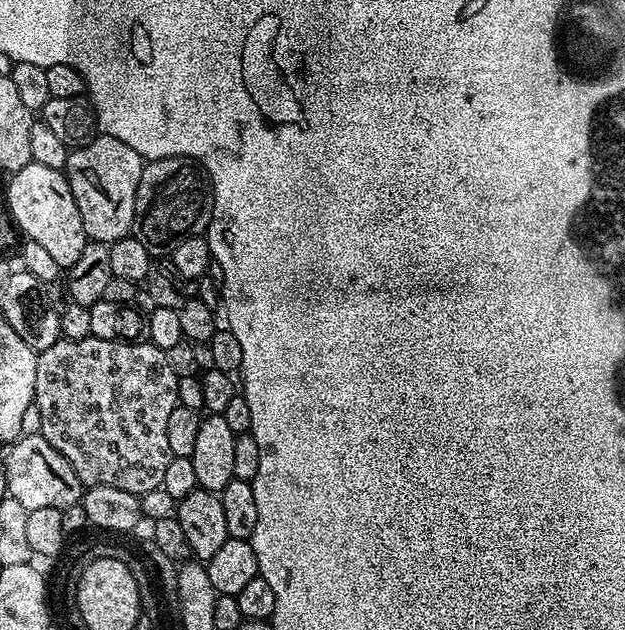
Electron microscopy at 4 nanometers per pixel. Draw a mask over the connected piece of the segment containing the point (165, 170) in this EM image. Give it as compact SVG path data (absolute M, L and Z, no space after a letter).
M165 156L162 160L143 163L140 186L136 186L136 210L132 235L148 246L166 244L173 246L184 238L192 238L205 233L210 220L214 217L214 188L205 171L187 156Z

